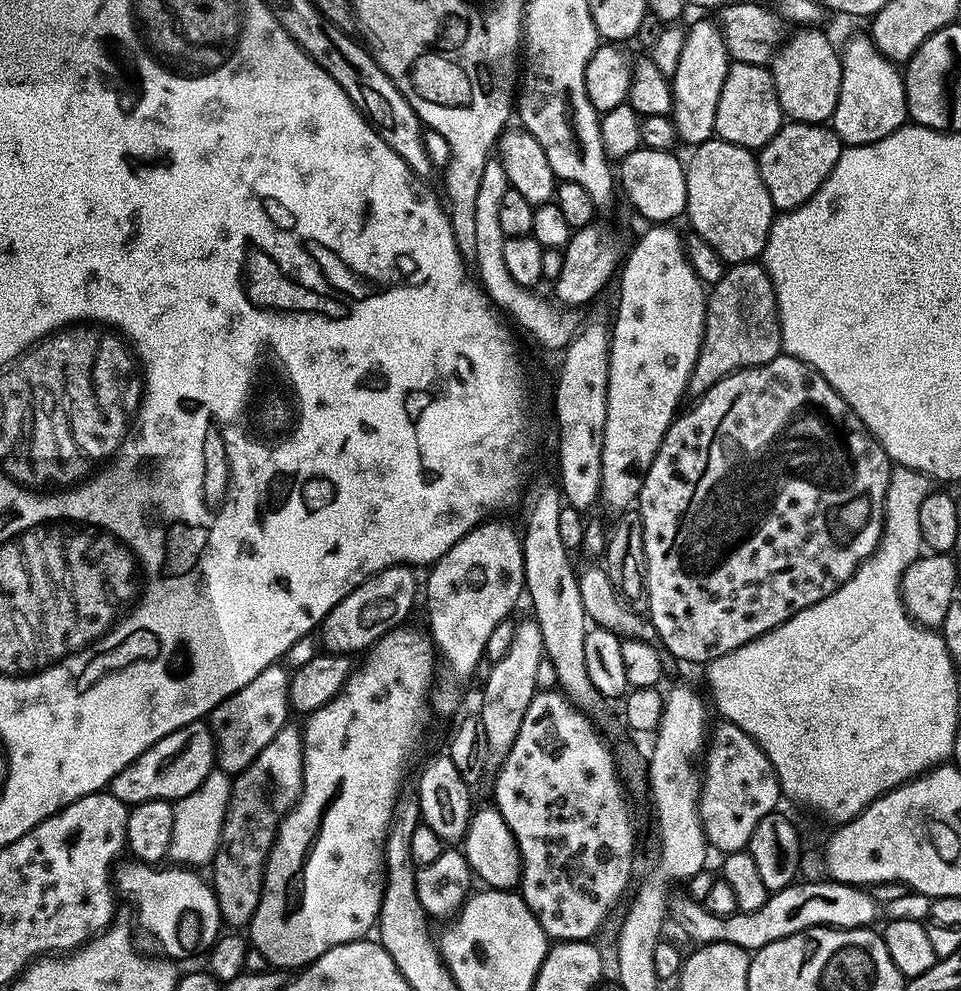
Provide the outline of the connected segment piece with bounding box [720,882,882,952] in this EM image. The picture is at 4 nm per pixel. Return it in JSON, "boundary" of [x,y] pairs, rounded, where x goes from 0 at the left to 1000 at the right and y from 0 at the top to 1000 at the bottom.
{"boundary":[[[858,890],[860,892],[836,892],[829,891],[823,896],[815,896],[813,900],[806,901],[806,910],[800,910],[793,917],[791,923],[791,934],[787,934],[789,930],[774,930],[774,921],[767,921],[762,925],[754,925],[753,931],[749,932],[749,941],[751,941],[751,952],[767,954],[778,961],[790,960],[797,955],[801,955],[805,951],[810,951],[819,945],[825,945],[831,940],[838,940],[844,936],[907,936],[911,928],[915,926],[916,920],[918,924],[918,916],[912,913],[912,908],[906,904],[906,899],[900,898],[895,894],[886,892],[869,892],[867,890]]]}

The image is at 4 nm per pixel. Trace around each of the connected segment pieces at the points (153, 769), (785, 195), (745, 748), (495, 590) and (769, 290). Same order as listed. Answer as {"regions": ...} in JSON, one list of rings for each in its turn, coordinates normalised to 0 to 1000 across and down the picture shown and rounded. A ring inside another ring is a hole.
{"regions":[[[[212,729],[199,731],[169,745],[169,749],[152,757],[148,765],[131,773],[131,777],[127,777],[124,785],[114,792],[114,799],[132,813],[165,807],[186,809],[205,799],[225,774],[225,747],[220,734]]],[[[817,124],[816,129],[796,149],[790,150],[791,175],[801,200],[813,215],[834,210],[866,178],[880,146],[870,130],[855,125]]],[[[757,729],[744,732],[739,743],[739,754],[735,759],[735,770],[730,775],[730,798],[728,801],[728,824],[733,841],[737,843],[738,853],[745,856],[749,862],[759,860],[772,860],[781,853],[785,838],[797,824],[809,818],[807,810],[814,807],[812,786],[799,768],[799,762],[795,760],[785,748],[768,733]]],[[[513,527],[501,528],[498,533],[494,533],[491,538],[481,547],[477,547],[470,554],[463,559],[448,574],[450,582],[445,585],[445,622],[450,625],[448,645],[452,647],[452,653],[456,659],[457,665],[466,669],[466,676],[470,683],[477,686],[487,686],[499,674],[499,669],[504,666],[504,657],[508,654],[508,649],[512,646],[512,641],[520,634],[520,629],[532,620],[537,614],[537,608],[544,602],[547,597],[545,587],[545,546],[542,538],[536,537],[529,529],[512,529]]],[[[794,265],[768,266],[757,271],[754,279],[740,292],[737,300],[737,328],[733,334],[733,352],[720,378],[718,393],[721,401],[734,400],[747,385],[778,371],[796,371],[816,355],[816,338],[812,328],[812,314],[807,304],[805,285]]]]}

